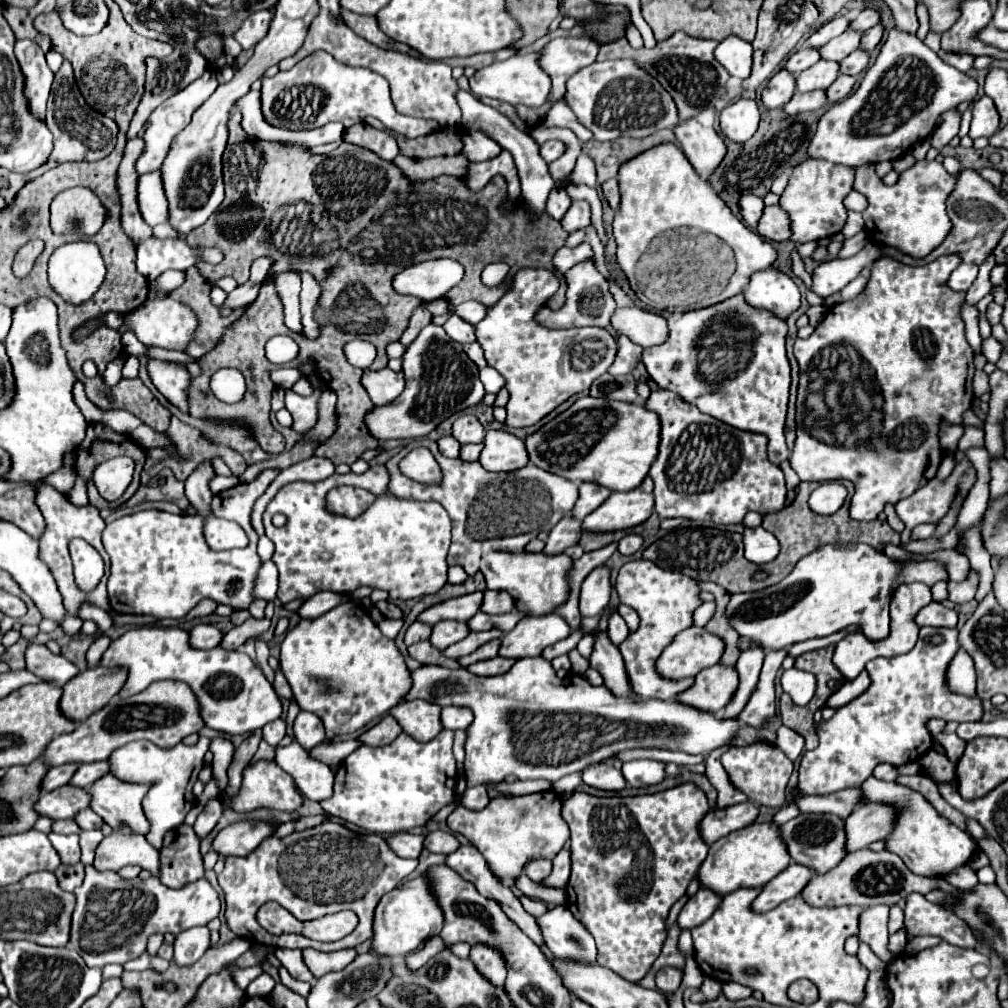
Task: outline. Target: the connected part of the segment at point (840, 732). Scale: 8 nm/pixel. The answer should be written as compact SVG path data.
M920 627L918 643L912 651L896 657L876 657L866 663L866 671L870 673L872 685L860 697L850 701L848 705L840 707L832 719L820 721L816 725L818 733L818 747L806 751L800 761L798 769L798 789L806 795L828 795L848 787L860 787L874 771L878 763L892 763L894 767L916 761L932 747L932 737L926 731L926 719L940 717L944 721L980 721L982 717L982 701L978 697L962 697L948 691L944 683L946 667L954 653L958 651L958 629L956 627Z

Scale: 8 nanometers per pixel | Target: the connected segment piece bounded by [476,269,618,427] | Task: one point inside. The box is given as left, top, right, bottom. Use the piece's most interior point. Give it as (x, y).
(536, 363)

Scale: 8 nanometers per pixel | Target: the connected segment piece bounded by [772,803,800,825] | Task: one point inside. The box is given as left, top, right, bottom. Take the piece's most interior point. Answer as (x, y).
(784, 813)

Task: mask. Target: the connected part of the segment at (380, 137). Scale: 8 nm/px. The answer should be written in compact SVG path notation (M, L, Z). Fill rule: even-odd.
M358 123L358 125L348 127L344 131L344 141L364 147L364 149L370 149L372 153L376 153L384 161L392 161L398 155L396 139L390 133L370 127L368 123Z

